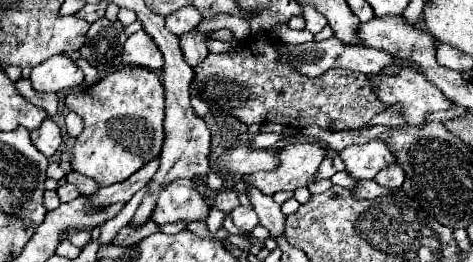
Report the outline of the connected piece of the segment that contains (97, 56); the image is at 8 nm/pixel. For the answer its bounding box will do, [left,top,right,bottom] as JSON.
[79,17,127,73]

